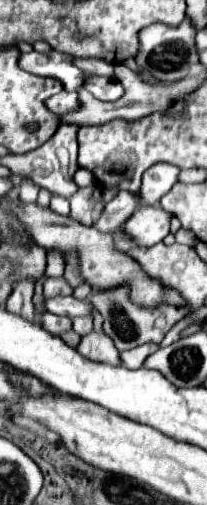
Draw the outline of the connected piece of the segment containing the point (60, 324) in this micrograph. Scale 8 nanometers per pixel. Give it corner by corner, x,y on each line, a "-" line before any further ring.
40,314
40,324
54,336
60,336
62,332
72,328
72,320
70,318
60,318
56,314

